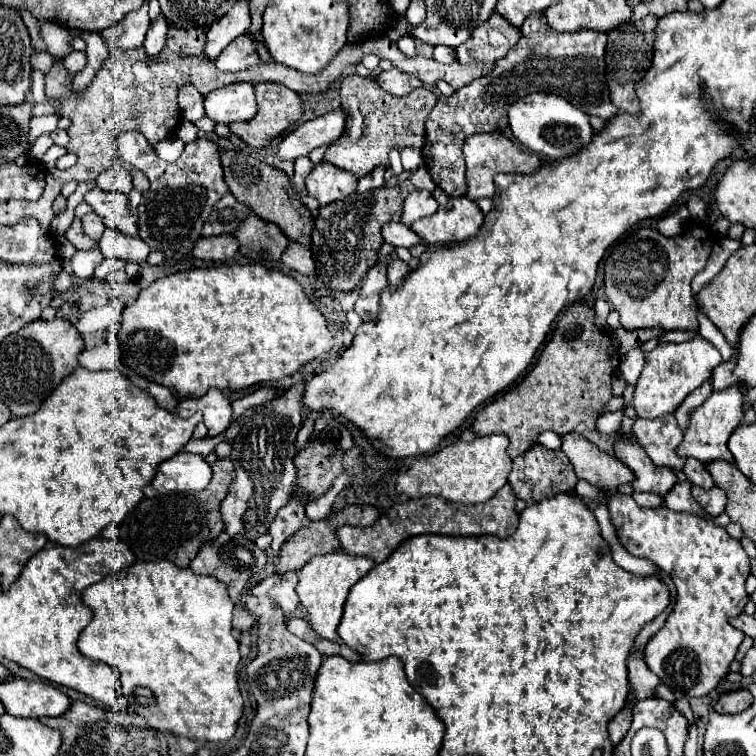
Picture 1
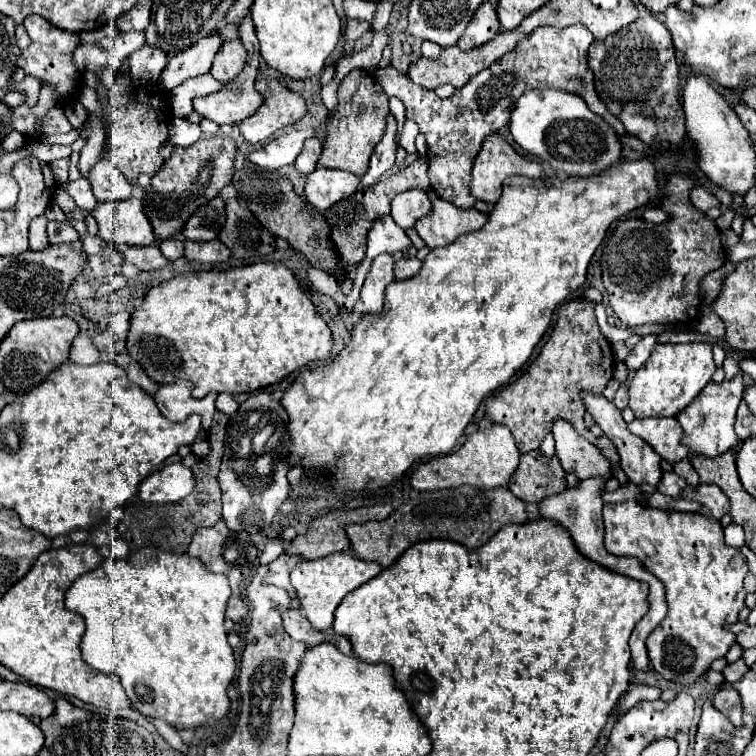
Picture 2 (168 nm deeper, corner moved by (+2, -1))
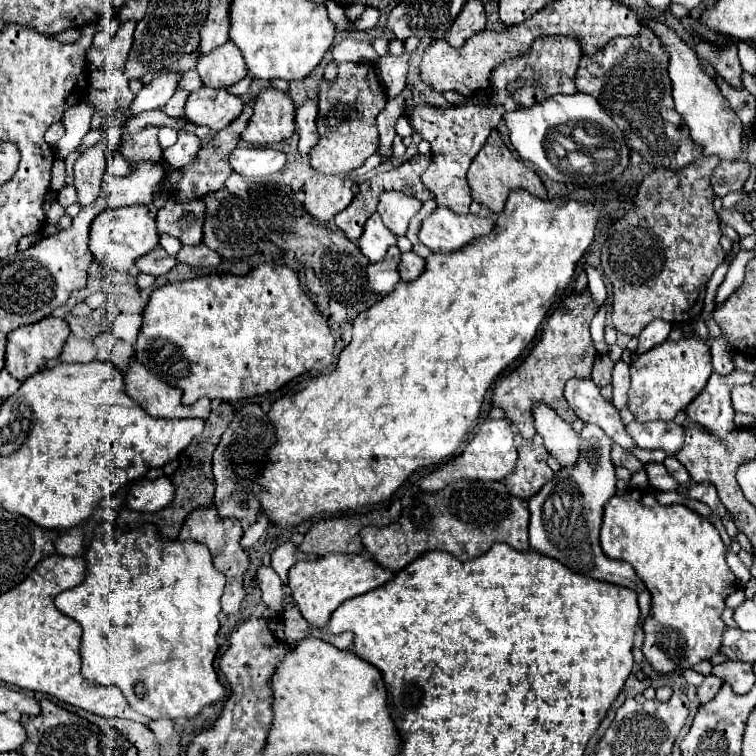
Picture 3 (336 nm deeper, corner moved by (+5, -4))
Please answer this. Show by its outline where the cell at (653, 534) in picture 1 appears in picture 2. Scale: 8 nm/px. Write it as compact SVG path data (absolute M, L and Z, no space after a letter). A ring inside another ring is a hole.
M625 500L619 504L603 506L605 518L605 546L615 556L635 556L645 568L657 576L667 592L669 612L661 624L647 638L647 652L651 668L665 680L689 686L705 676L711 662L723 658L727 650L735 644L735 634L727 628L737 620L739 612L745 608L743 578L747 574L747 560L737 550L725 544L721 524L699 512L673 512L647 508L635 500Z

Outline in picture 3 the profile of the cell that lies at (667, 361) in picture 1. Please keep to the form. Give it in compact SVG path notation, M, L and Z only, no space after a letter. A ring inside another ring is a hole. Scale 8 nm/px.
M684 337L680 341L668 339L632 361L628 409L634 413L636 421L672 421L706 387L710 373L712 363L706 341L698 337Z

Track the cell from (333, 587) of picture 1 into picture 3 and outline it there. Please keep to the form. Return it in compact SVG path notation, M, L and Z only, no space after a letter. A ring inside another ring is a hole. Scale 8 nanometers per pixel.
M324 555L316 561L298 561L288 573L288 585L304 619L312 627L322 629L330 621L334 609L340 607L346 599L378 589L392 577L394 573L390 569L380 567L368 555Z

